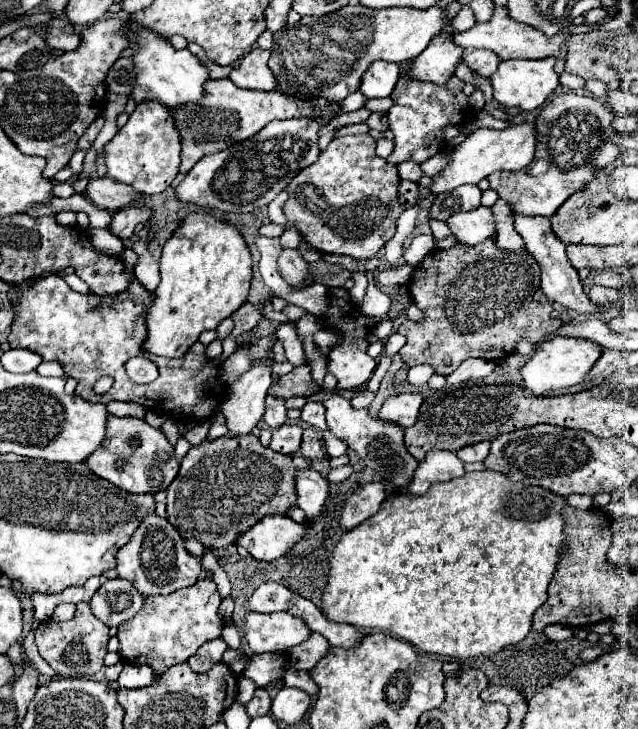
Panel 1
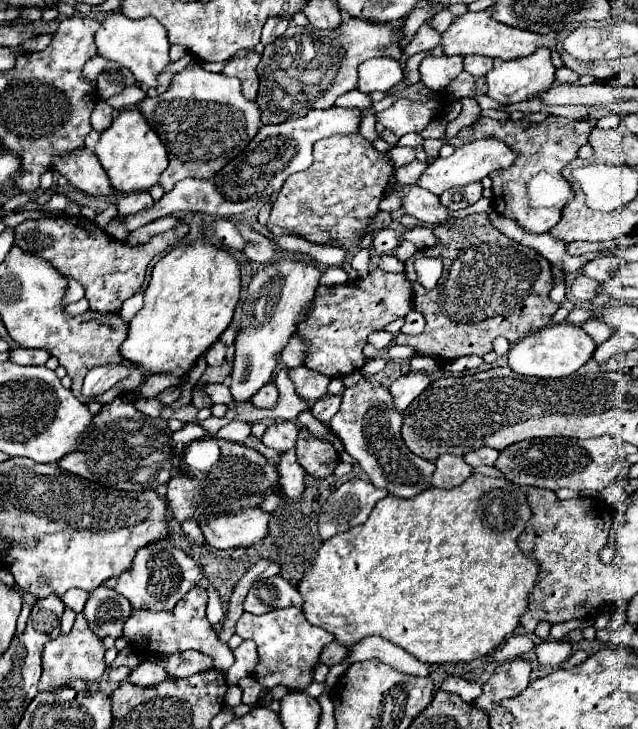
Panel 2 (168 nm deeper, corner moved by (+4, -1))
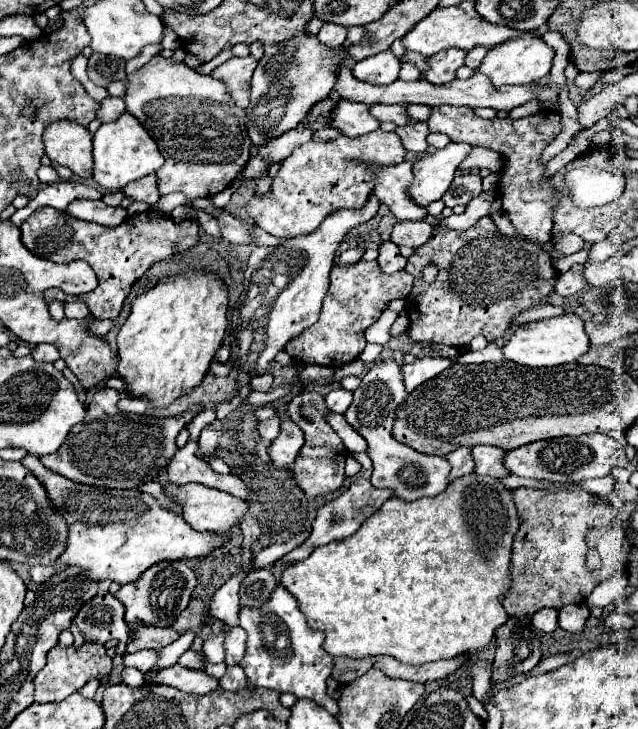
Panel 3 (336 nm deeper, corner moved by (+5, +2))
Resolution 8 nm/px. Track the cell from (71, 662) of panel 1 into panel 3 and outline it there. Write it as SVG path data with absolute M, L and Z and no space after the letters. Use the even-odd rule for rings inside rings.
M88 644L82 646L54 646L48 652L46 666L36 674L34 686L36 686L36 702L60 702L68 698L72 692L78 692L88 680L104 678L112 672L112 658L106 656L104 644Z

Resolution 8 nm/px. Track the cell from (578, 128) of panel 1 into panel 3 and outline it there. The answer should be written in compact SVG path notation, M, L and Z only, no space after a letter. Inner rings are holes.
M442 105L432 108L428 128L430 132L446 134L452 142L468 142L498 152L502 156L502 170L496 192L502 198L502 210L510 218L512 226L534 242L548 242L552 238L550 230L562 192L552 186L552 180L546 174L546 166L540 162L540 158L544 148L552 144L552 140L562 132L560 112L540 110L532 116L518 120L512 118L484 120L474 116L472 108L468 106Z

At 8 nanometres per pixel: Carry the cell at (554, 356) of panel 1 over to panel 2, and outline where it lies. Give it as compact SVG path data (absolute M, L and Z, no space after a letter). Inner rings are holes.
M557 323L535 333L529 333L521 341L517 341L509 351L509 367L521 375L543 377L543 379L559 379L575 373L581 365L585 365L595 351L593 339L577 325Z

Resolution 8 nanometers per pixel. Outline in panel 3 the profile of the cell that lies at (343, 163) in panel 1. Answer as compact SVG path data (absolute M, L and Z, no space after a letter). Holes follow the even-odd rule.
M374 130L360 138L338 136L328 142L314 142L296 148L288 156L278 176L272 182L272 192L264 198L254 196L248 204L248 214L254 224L278 238L296 238L316 232L322 220L338 210L360 210L372 194L376 166L388 168L404 162L406 148L396 132Z

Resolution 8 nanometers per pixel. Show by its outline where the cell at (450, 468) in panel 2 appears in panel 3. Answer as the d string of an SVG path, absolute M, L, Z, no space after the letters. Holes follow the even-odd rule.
M458 448L454 452L450 452L446 456L446 460L450 462L452 470L450 470L450 482L460 478L460 476L466 476L466 474L472 474L474 472L474 460L470 456L470 448Z

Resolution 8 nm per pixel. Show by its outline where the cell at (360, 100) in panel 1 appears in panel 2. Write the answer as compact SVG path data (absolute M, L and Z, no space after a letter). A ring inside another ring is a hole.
M353 89L353 91L347 91L343 93L341 97L337 97L335 105L341 105L341 107L361 107L361 109L371 109L373 107L373 101L369 97L369 93L363 93L359 89Z

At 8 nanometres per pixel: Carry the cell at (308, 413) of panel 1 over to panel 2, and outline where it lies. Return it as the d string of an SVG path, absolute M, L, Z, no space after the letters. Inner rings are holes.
M325 395L323 399L315 401L315 405L311 407L311 413L315 419L319 419L321 423L325 421L331 421L331 417L339 411L341 407L341 395Z

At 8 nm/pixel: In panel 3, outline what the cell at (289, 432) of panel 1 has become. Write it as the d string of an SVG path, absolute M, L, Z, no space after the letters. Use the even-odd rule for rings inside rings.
M274 416L270 420L264 420L258 424L258 432L266 442L274 442L276 436L280 436L280 418Z

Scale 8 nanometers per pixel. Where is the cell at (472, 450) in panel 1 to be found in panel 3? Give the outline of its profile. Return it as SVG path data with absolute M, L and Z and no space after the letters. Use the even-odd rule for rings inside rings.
M474 446L472 448L472 458L476 462L476 474L488 474L492 478L502 478L508 474L508 470L502 464L504 450L496 446Z

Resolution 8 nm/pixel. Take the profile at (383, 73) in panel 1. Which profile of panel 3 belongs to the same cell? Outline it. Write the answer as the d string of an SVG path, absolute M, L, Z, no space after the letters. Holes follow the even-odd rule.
M384 50L356 62L352 74L354 78L368 84L390 84L398 78L398 70L400 70L400 60L392 54L392 50Z

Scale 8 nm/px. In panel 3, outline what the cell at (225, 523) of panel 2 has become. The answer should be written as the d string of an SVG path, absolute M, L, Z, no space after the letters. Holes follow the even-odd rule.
M168 484L164 488L164 492L178 502L184 508L182 518L198 532L212 532L212 534L228 534L234 526L238 526L244 516L248 514L248 504L228 492L216 490L216 488L208 488L204 484L186 484L186 486L176 486L176 484Z

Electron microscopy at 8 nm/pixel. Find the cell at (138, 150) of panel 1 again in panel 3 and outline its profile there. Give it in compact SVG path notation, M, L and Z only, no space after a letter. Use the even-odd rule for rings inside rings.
M124 112L118 120L102 124L94 134L94 170L92 178L108 190L122 190L126 184L154 174L164 164L162 154L156 148L156 142L148 130L130 114Z

